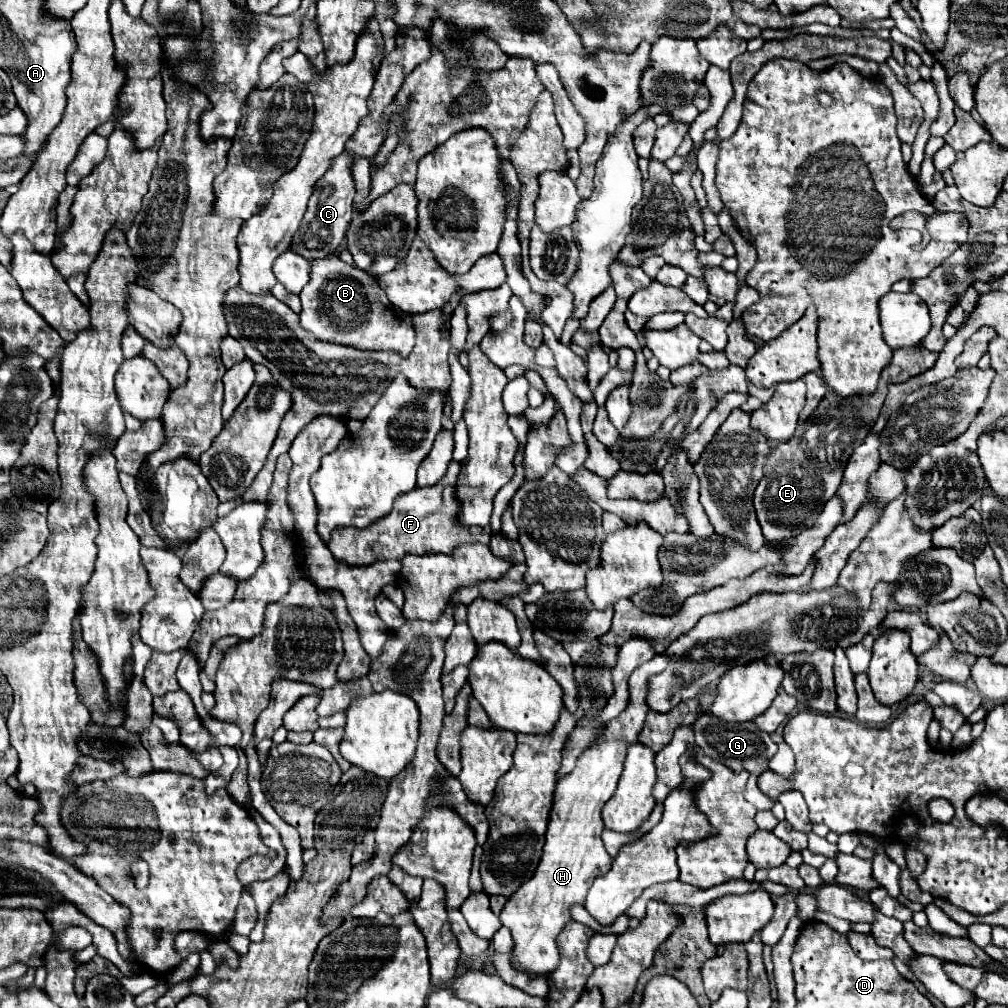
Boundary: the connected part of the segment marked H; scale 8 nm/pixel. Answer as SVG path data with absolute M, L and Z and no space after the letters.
M656 655L648 663L642 663L630 677L630 701L628 707L612 721L606 723L606 731L598 747L586 749L570 775L564 775L556 785L554 807L548 821L544 853L538 863L536 873L510 897L500 913L500 921L510 929L514 939L514 963L520 971L548 975L558 967L560 955L556 949L556 937L564 925L572 919L568 907L572 903L584 903L592 881L604 875L612 867L612 859L604 849L600 839L604 831L604 821L600 811L604 803L614 795L620 773L624 769L626 749L638 741L638 733L648 715L646 705L646 683L650 675L662 673L670 659L666 655Z

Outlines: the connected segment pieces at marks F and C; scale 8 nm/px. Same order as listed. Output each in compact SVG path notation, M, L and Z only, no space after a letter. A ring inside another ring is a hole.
M452 461L448 473L432 487L416 487L406 495L400 495L390 509L390 515L378 519L370 527L358 531L354 527L338 527L330 537L328 549L336 559L344 559L348 565L370 565L382 559L402 559L406 553L452 553L462 543L484 543L492 537L492 527L462 527L454 515L458 515L458 503L454 503L454 487L458 479L460 463Z
M344 151L342 155L338 155L334 159L334 163L330 165L330 169L326 171L326 175L322 175L322 179L318 179L312 197L308 201L308 211L302 219L300 229L296 231L290 249L298 255L302 255L304 259L322 259L330 253L334 253L340 245L340 241L346 235L346 229L352 221L352 199L354 199L354 181L350 177L350 163L352 163L354 155Z

